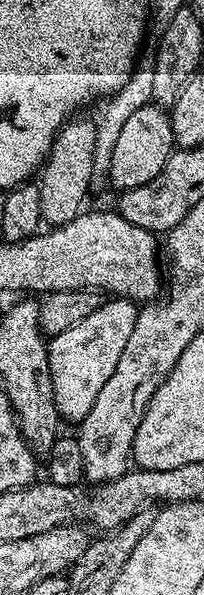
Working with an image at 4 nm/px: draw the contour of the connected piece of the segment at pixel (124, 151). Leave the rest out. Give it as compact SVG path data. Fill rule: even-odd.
M153 103L142 106L142 110L130 114L122 125L114 145L114 154L110 154L107 183L113 184L116 190L146 186L146 182L150 182L150 178L156 177L162 171L162 166L166 166L166 158L170 158L175 143L171 115Z

